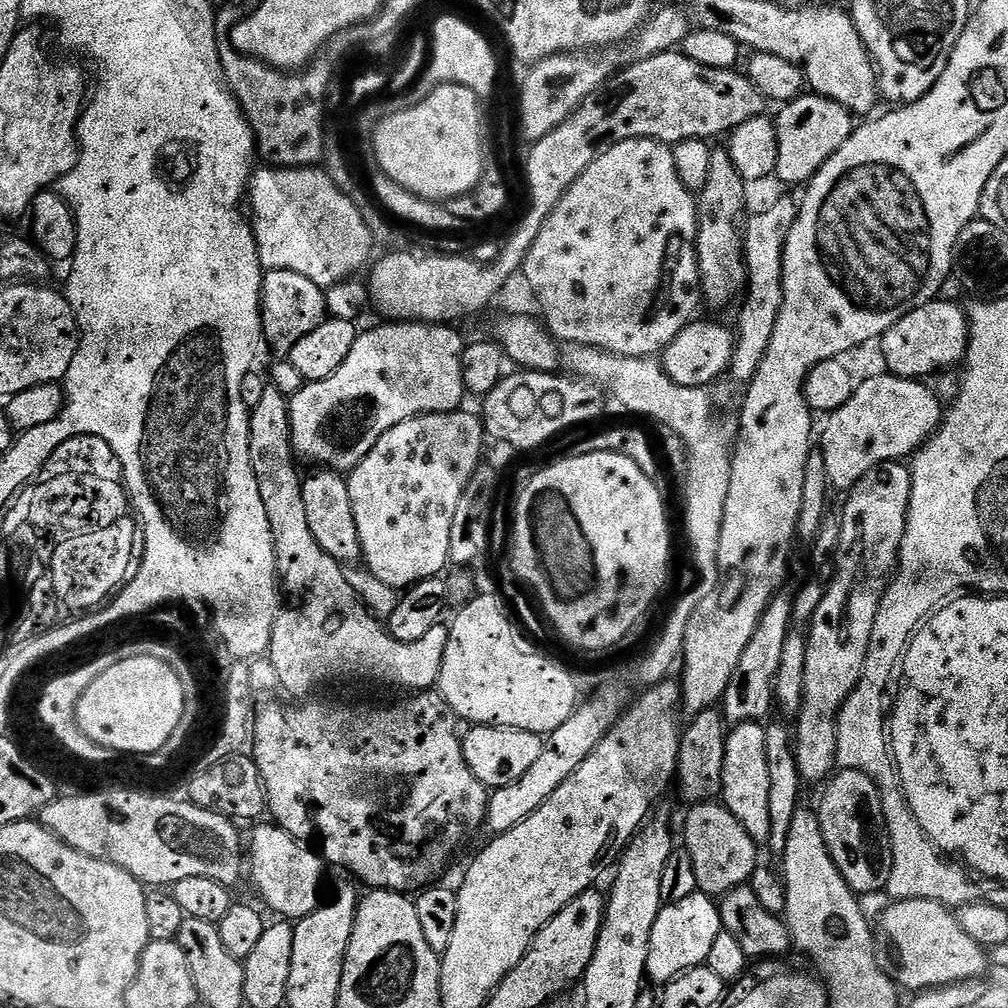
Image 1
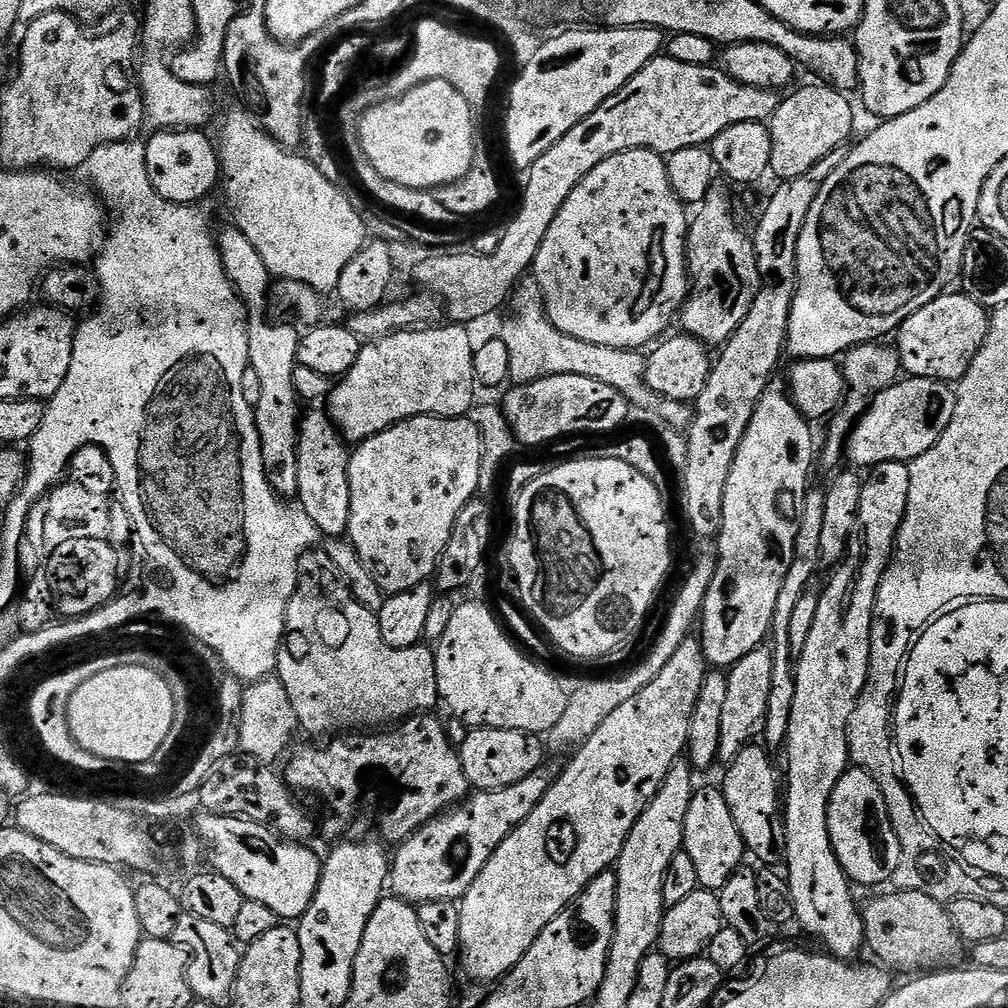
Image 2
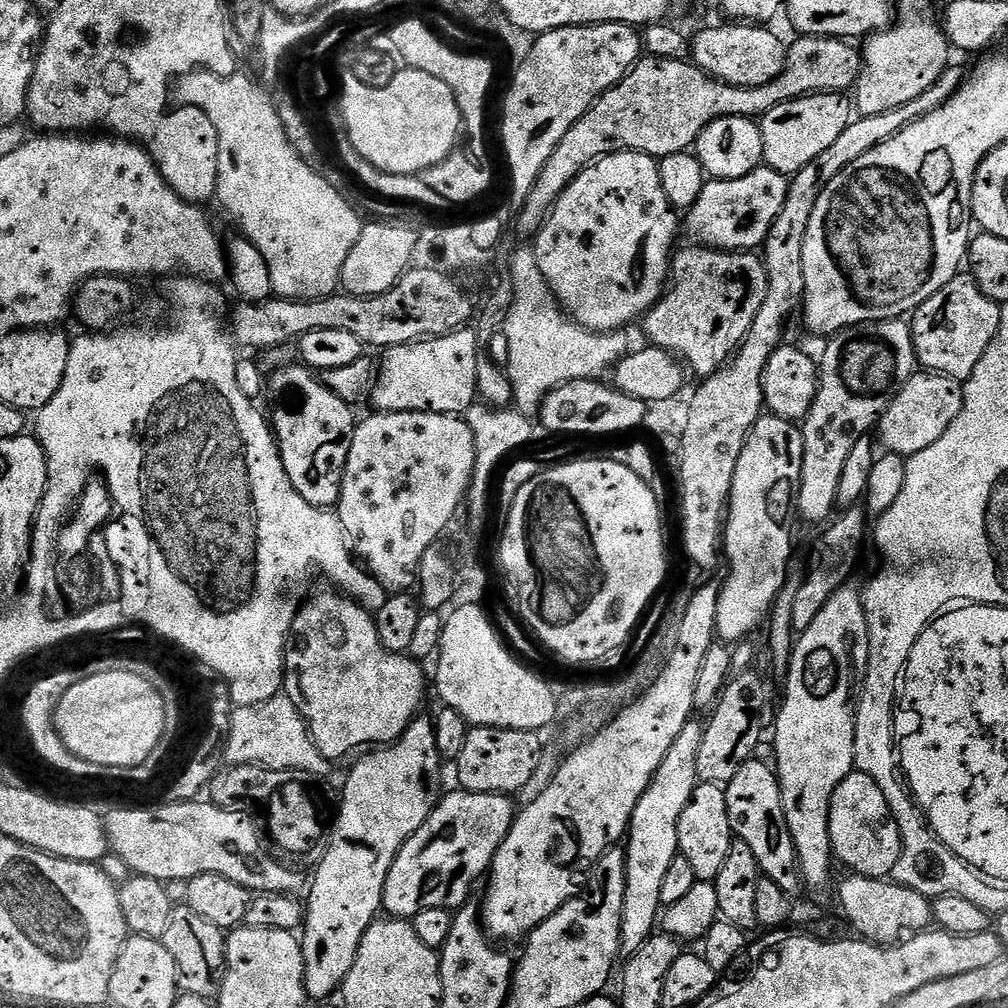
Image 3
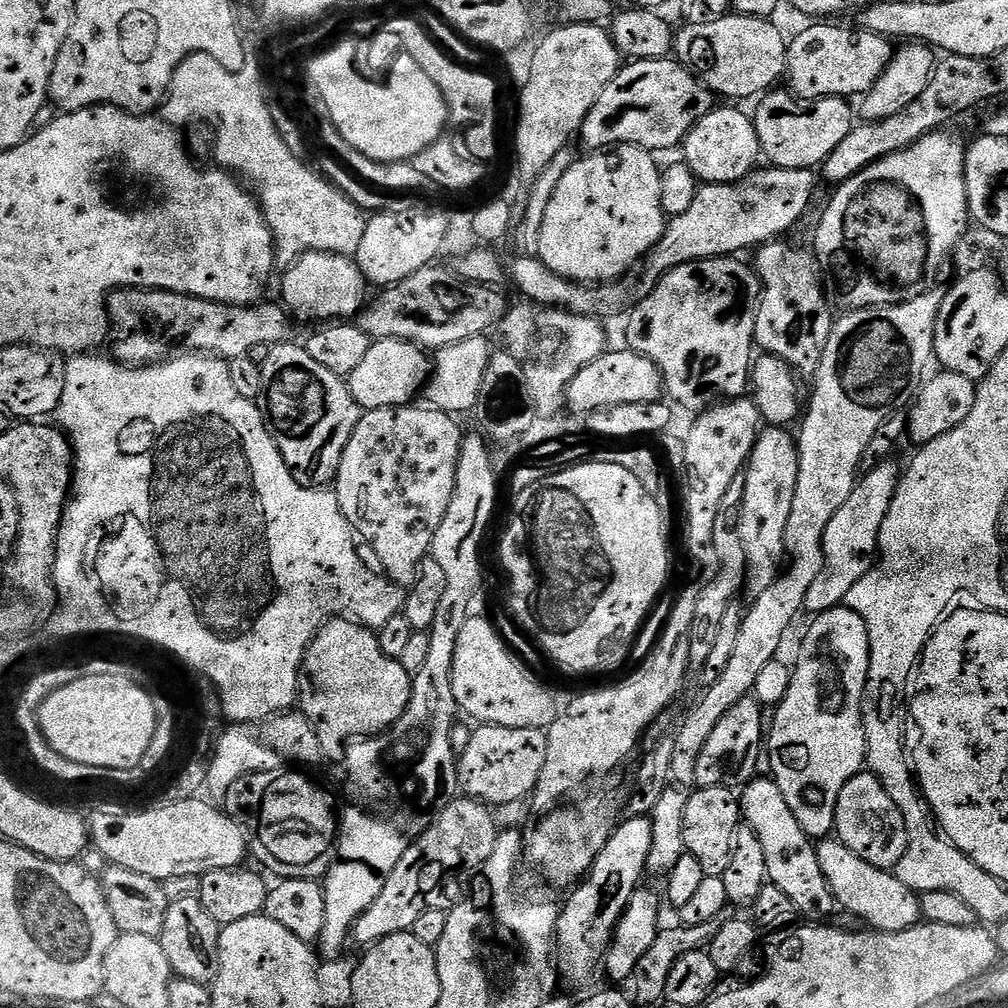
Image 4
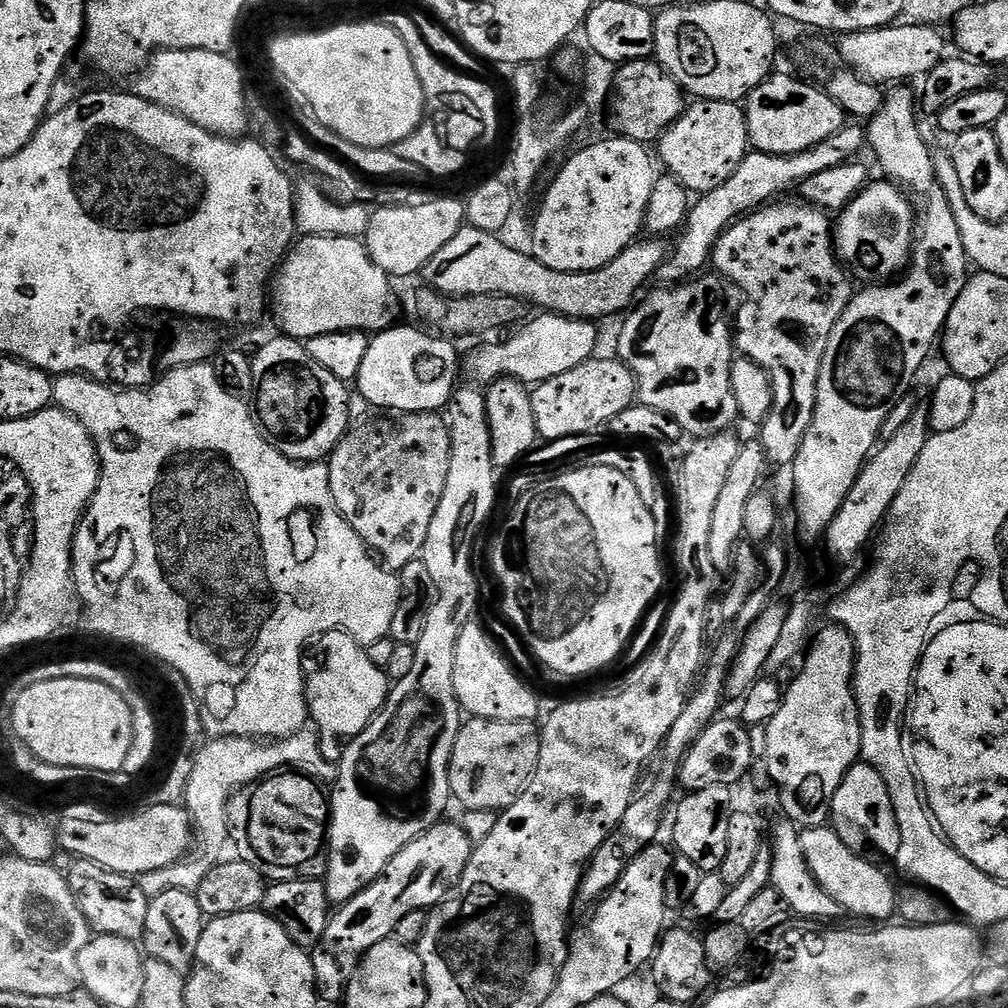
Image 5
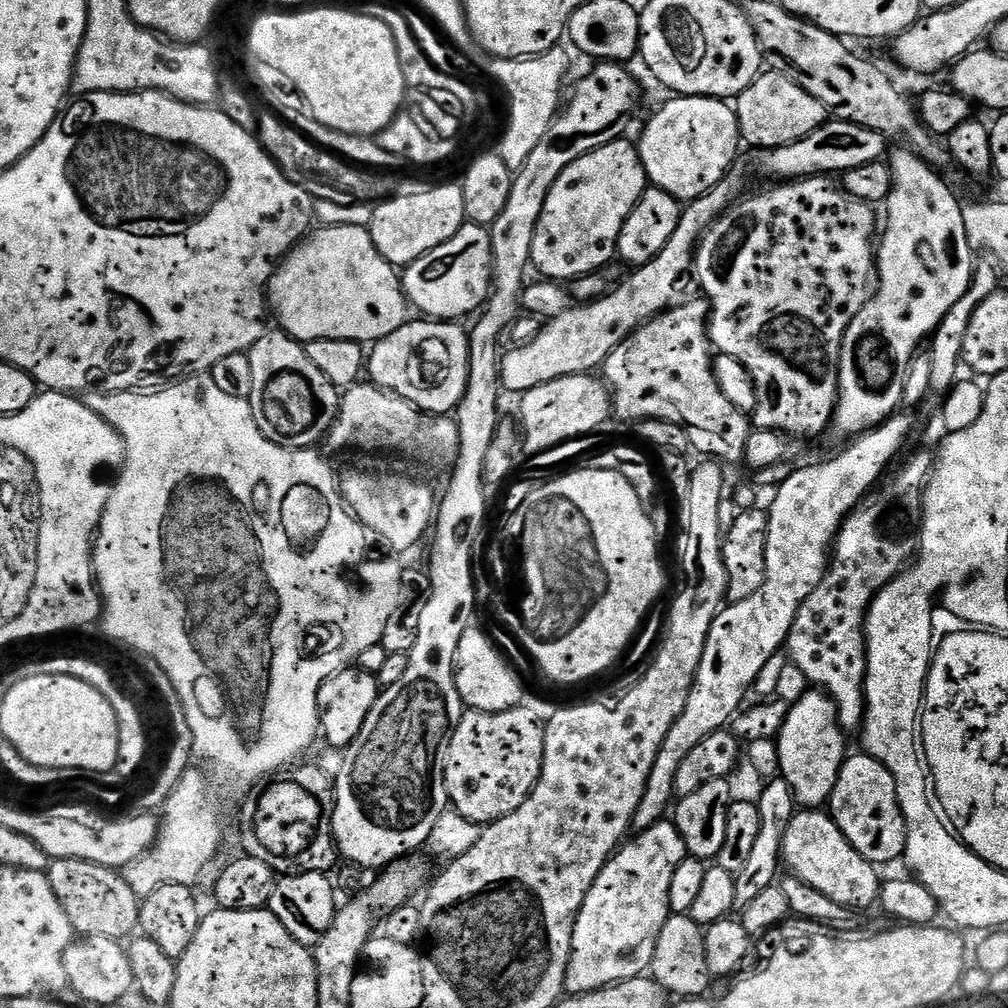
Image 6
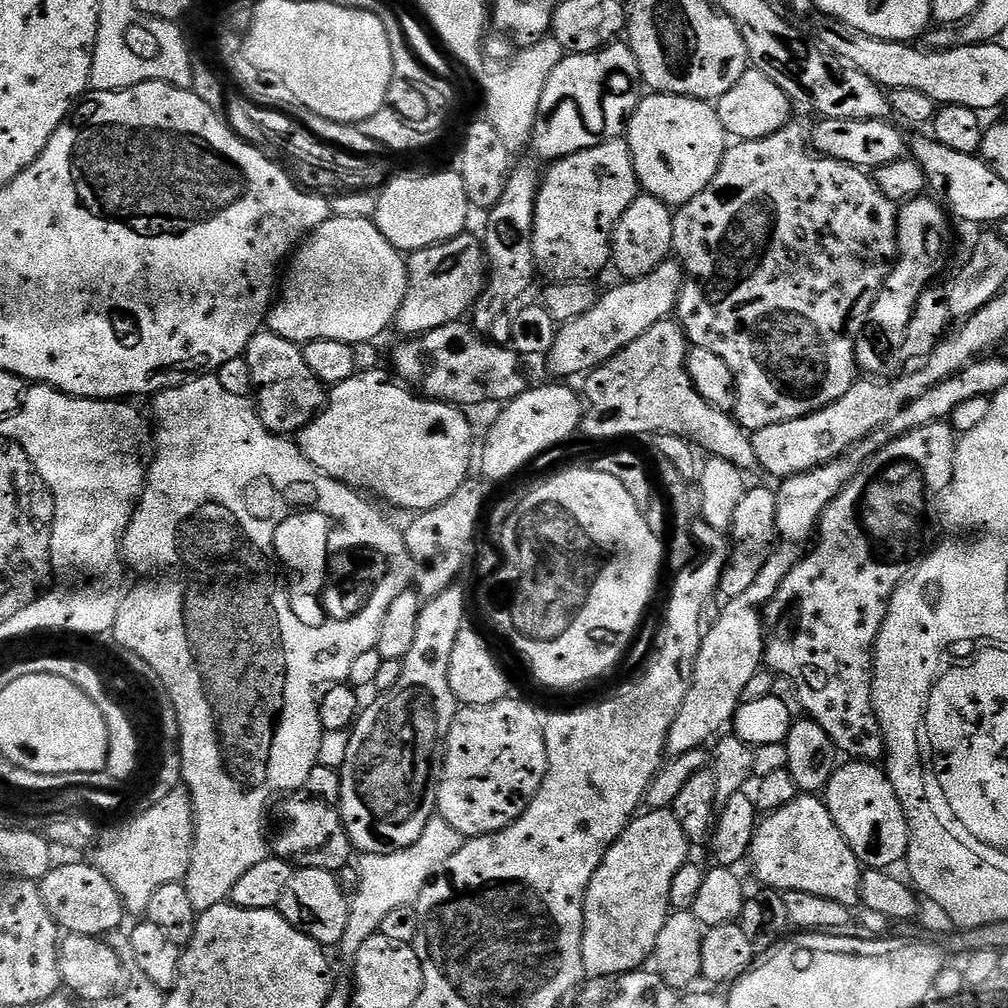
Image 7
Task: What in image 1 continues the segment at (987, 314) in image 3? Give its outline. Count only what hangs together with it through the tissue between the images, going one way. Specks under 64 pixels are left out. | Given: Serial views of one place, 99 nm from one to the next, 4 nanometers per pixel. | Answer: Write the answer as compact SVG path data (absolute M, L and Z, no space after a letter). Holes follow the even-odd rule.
M937 298L926 306L918 306L906 318L902 318L882 337L884 364L893 376L907 380L923 381L943 368L952 368L968 354L968 325L970 316L952 300Z

